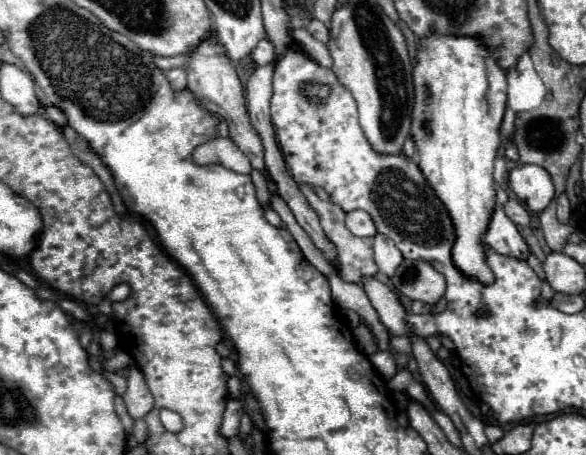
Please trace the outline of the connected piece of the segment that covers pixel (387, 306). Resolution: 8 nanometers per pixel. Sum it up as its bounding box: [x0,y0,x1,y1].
[362,278,410,336]

